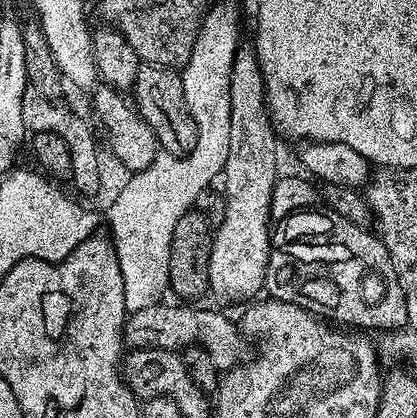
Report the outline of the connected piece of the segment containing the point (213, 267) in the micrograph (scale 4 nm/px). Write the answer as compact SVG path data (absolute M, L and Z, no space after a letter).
M240 46L237 51L231 71L230 97L229 152L221 174L225 201L222 204L222 217L214 232L211 260L208 263L210 296L223 305L250 302L264 290L272 245L272 194L279 178L279 139L269 118L257 54L250 46Z

